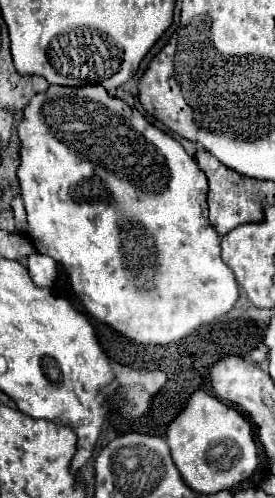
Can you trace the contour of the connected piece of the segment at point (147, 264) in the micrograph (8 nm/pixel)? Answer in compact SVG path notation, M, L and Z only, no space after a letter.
M49 86L47 92L35 94L27 108L23 110L23 122L19 124L19 138L21 138L21 152L19 152L19 182L21 182L21 196L27 210L27 236L35 244L35 248L41 254L51 256L55 262L63 264L73 290L85 304L85 310L91 318L115 328L117 332L125 334L127 338L139 342L139 344L169 344L177 342L191 332L195 332L199 326L209 324L217 320L219 316L227 314L237 298L239 298L239 286L231 272L231 268L221 258L221 244L219 234L209 234L207 228L213 228L207 220L207 176L197 166L195 158L191 158L185 148L163 130L151 126L139 110L127 106L119 98L111 98L105 88L101 86L81 86L81 88L69 88L69 86Z

